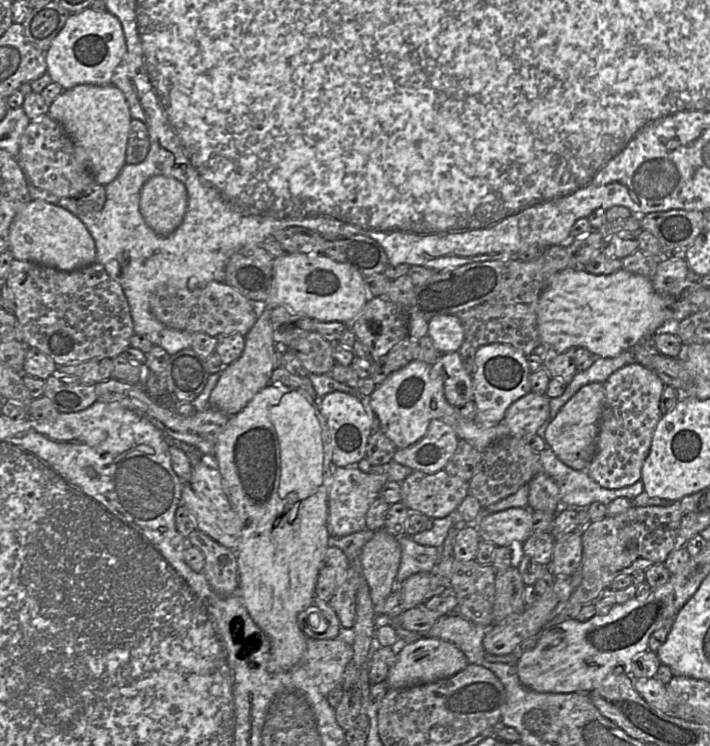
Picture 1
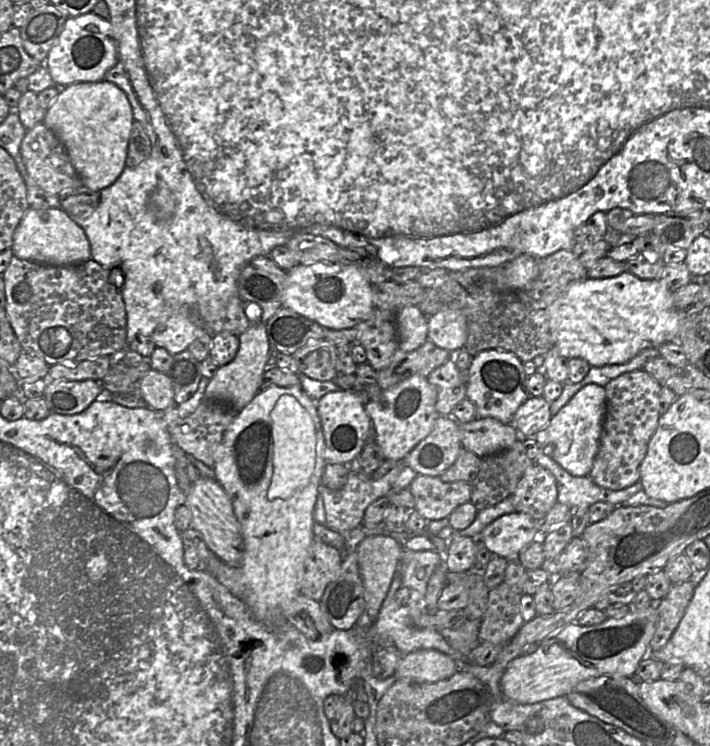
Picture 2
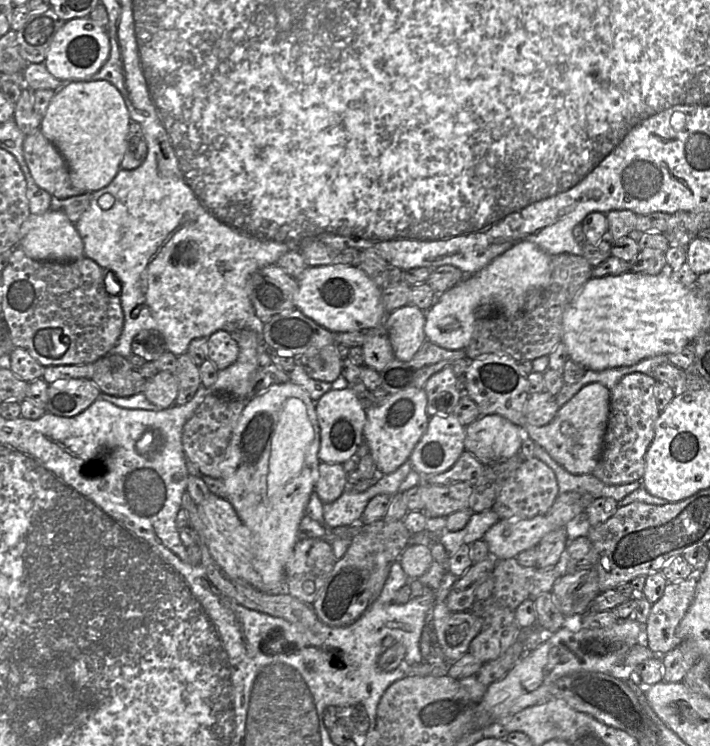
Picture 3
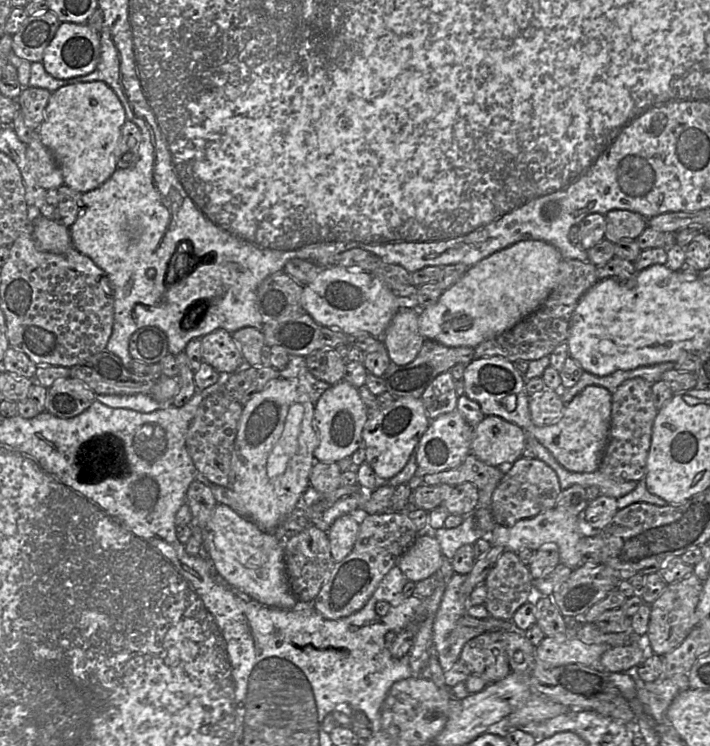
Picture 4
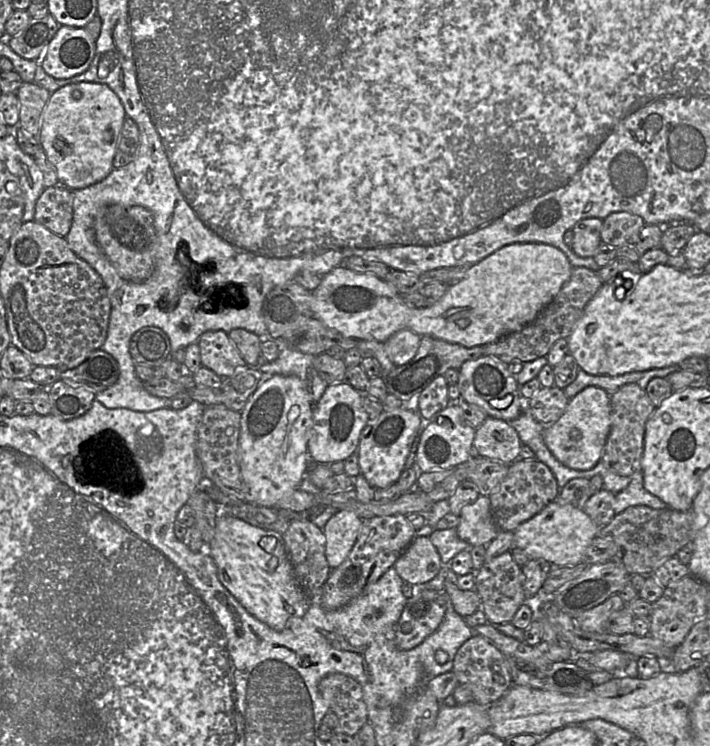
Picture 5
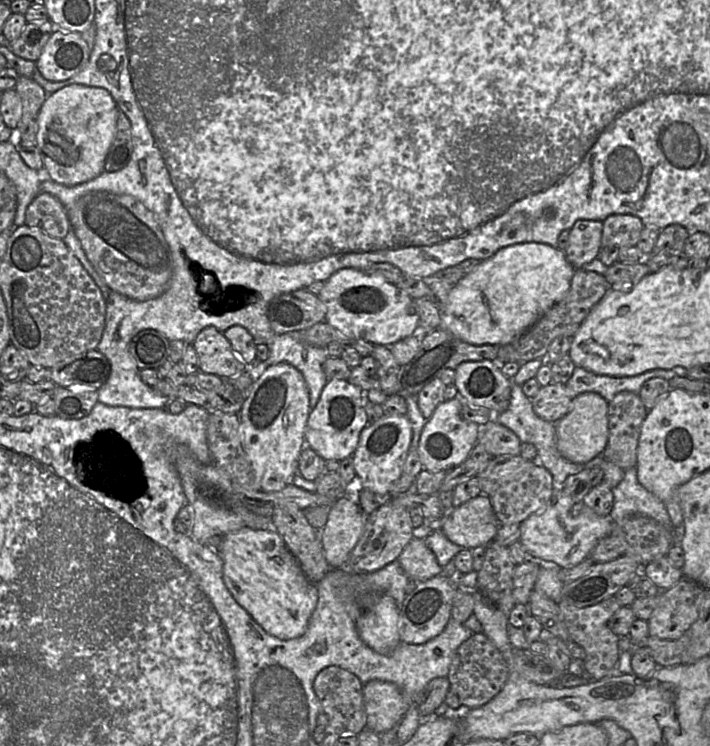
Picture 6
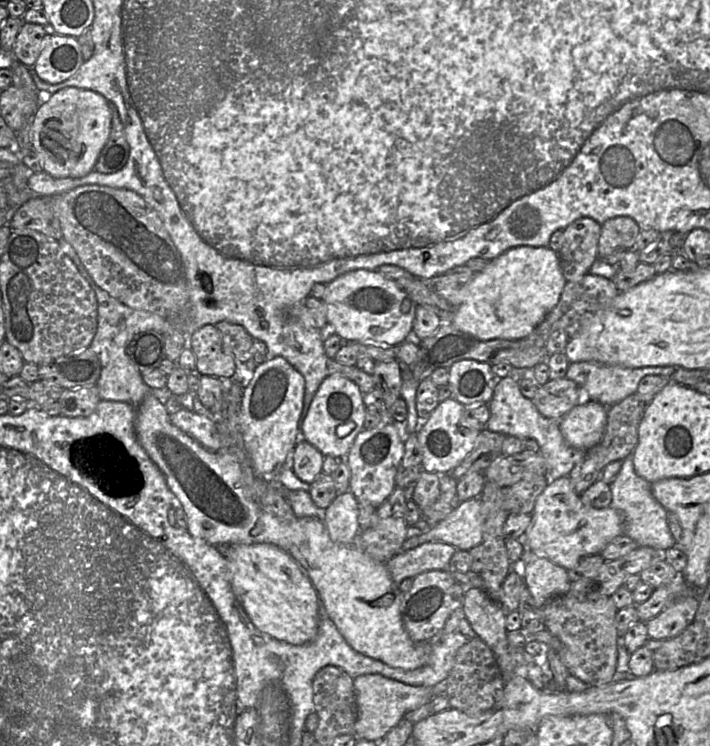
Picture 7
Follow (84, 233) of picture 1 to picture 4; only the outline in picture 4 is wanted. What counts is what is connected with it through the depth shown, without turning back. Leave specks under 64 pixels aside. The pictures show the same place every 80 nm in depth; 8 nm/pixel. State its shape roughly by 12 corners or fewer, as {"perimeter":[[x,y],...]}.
{"perimeter":[[42,215],[32,223],[39,250],[73,247],[68,227]]}

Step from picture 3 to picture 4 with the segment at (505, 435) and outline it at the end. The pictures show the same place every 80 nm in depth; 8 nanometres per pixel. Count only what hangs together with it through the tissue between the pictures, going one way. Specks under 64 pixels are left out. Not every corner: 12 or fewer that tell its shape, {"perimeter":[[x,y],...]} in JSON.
{"perimeter":[[498,416],[473,428],[471,453],[498,468],[522,456],[527,433]]}

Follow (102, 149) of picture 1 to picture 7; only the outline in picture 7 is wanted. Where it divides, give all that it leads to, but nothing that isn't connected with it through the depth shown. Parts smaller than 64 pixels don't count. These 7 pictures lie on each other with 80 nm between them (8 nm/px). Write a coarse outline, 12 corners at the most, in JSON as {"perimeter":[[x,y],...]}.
{"perimeter":[[66,87],[43,97],[31,142],[54,178],[92,172],[108,101]]}

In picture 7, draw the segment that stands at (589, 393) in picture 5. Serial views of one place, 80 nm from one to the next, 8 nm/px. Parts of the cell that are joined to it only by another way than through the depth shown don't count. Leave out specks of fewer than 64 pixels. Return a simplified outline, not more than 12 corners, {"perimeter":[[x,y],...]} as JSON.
{"perimeter":[[588,400],[559,421],[563,438],[588,451],[600,444],[608,407]]}

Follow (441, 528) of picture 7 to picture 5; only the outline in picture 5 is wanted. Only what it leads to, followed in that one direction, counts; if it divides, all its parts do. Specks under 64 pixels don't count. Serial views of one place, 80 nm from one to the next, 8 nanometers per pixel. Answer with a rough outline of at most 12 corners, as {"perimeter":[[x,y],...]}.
{"perimeter":[[489,496],[462,508],[456,530],[471,547],[487,546],[500,529]]}

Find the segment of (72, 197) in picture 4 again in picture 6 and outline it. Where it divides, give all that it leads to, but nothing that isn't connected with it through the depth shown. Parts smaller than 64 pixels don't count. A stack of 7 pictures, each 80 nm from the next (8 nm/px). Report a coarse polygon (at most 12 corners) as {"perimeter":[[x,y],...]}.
{"perimeter":[[47,192],[29,204],[25,225],[63,239],[65,207]]}

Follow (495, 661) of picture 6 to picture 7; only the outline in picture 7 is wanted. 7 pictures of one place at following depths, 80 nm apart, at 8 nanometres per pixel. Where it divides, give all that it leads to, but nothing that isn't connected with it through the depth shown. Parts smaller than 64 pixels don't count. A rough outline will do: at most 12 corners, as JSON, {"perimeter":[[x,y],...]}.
{"perimeter":[[474,637],[446,682],[451,708],[479,716],[500,705],[505,681]]}

